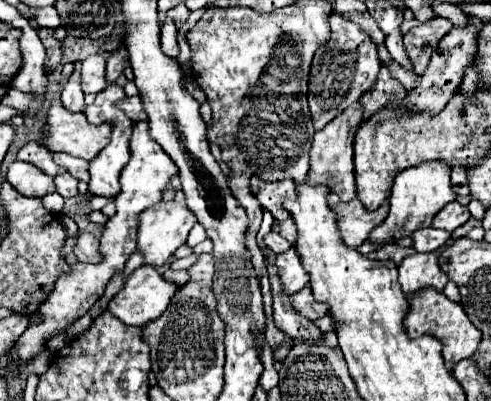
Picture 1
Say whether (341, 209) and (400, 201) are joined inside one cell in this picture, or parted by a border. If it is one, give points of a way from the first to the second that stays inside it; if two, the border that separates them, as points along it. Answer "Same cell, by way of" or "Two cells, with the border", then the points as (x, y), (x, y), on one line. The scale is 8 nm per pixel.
Two cells, with the border (367, 241), (369, 234), (379, 224), (382, 224), (383, 220), (387, 217), (389, 213), (387, 202)

